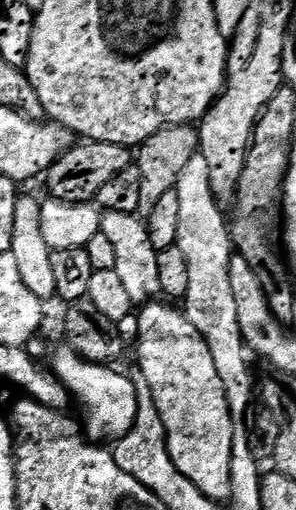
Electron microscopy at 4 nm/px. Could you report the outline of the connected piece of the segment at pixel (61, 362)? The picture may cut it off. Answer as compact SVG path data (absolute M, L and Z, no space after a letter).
M61 347L53 355L50 369L56 380L72 394L73 398L88 408L84 417L82 416L82 425L93 442L115 443L128 434L130 427L134 427L134 419L140 404L131 376L123 377L122 374L115 373L115 368L107 365L94 365L67 347Z

